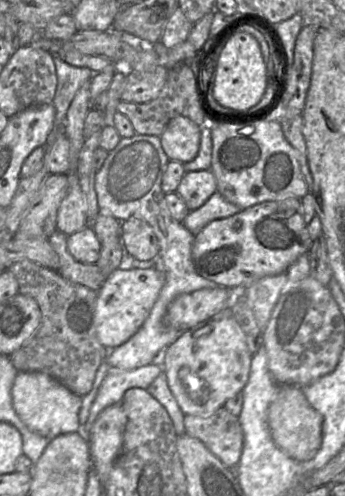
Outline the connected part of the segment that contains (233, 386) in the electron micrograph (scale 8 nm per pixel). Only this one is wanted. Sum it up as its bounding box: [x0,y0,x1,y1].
[163,312,252,417]

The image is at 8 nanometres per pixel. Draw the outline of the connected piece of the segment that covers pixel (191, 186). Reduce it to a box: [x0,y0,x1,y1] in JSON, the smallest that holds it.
[175,170,217,211]

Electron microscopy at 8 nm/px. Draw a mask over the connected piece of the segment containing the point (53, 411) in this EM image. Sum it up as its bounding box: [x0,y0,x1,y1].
[11,371,82,440]

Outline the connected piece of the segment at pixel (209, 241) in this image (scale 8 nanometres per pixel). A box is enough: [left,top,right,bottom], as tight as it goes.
[191,198,312,291]

